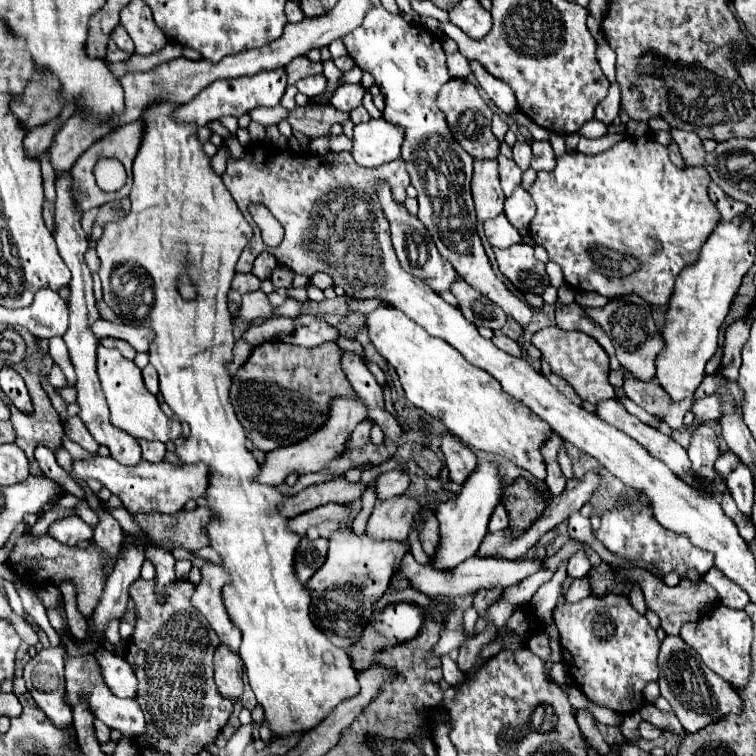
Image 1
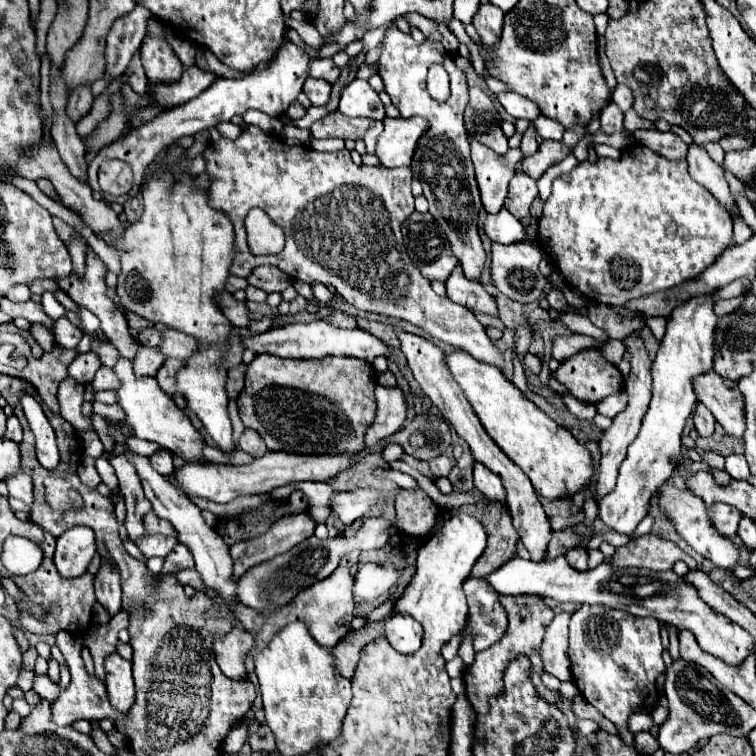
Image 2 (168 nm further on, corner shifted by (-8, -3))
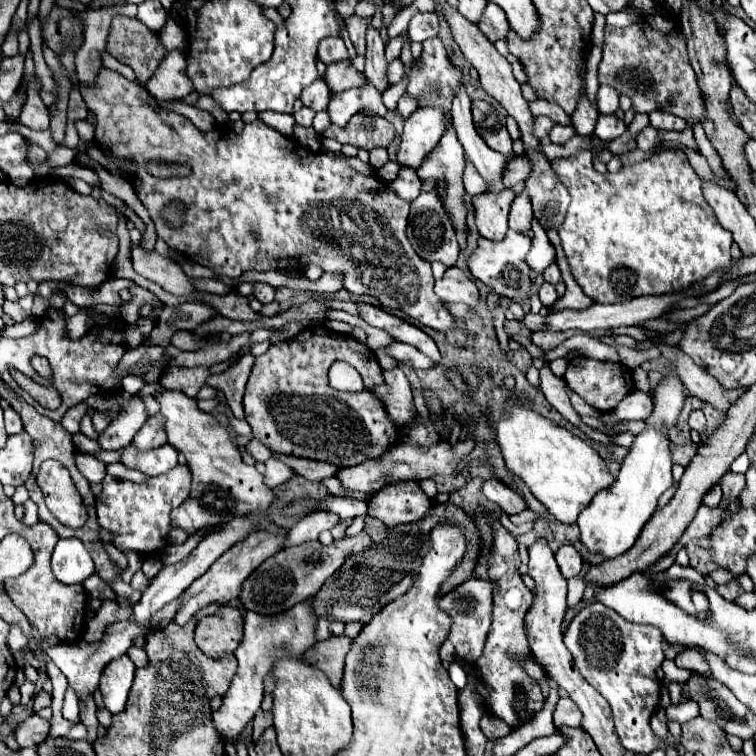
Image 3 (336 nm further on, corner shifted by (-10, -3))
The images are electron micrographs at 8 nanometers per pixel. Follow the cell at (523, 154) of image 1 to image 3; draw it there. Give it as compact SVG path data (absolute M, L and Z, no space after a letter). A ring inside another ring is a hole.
M535 117L535 121L533 121L533 135L541 141L543 137L549 135L549 131L551 131L553 125L555 123L551 119L547 119L547 117Z

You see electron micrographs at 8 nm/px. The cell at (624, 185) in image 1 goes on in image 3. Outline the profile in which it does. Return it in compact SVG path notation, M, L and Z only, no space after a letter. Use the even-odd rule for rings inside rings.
M663 149L659 153L653 153L645 161L635 163L633 167L621 167L617 173L607 173L607 175L601 175L593 169L591 151L579 151L579 155L571 155L567 159L555 159L555 161L551 161L551 167L553 167L559 181L567 187L567 191L571 195L571 205L567 209L565 221L557 229L559 237L561 237L561 247L565 251L565 257L567 257L567 263L571 267L571 273L573 273L575 281L585 291L585 295L589 295L595 303L615 303L615 295L617 295L617 299L633 299L633 297L641 297L641 295L673 293L673 291L685 289L685 287L705 279L711 271L715 271L719 267L727 267L731 263L731 255L729 255L729 249L731 249L731 243L733 243L731 233L719 225L711 205L705 201L705 197L701 193L701 179L693 171L693 167L687 161L687 155L681 149Z

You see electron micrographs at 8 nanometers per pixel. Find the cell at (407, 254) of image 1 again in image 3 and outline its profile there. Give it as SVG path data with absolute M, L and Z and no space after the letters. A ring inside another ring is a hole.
M433 191L421 193L413 203L411 203L411 213L409 213L409 225L407 225L407 239L415 247L415 253L427 261L441 261L445 267L451 267L457 263L459 257L459 245L455 237L455 229L445 213L445 209L439 203L439 195Z

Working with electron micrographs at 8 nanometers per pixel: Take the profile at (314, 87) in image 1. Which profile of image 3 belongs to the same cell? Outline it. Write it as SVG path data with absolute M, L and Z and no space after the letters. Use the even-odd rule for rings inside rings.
M317 79L309 87L305 87L303 93L301 93L303 105L311 107L315 111L325 111L327 103L329 103L329 97L331 97L331 91L329 91L329 87L323 79Z

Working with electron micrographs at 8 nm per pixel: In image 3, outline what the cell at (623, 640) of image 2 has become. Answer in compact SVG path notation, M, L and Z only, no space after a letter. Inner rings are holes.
M591 603L573 617L563 641L585 681L609 701L615 731L623 747L633 753L651 753L659 749L661 741L653 735L649 719L657 709L661 691L655 671L665 659L663 633L651 625L631 623L601 603Z

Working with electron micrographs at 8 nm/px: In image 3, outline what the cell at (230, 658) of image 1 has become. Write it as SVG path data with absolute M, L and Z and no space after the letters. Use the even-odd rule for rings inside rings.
M223 605L219 613L203 617L195 629L195 643L213 659L223 659L225 653L235 651L243 639L243 617L239 609Z

